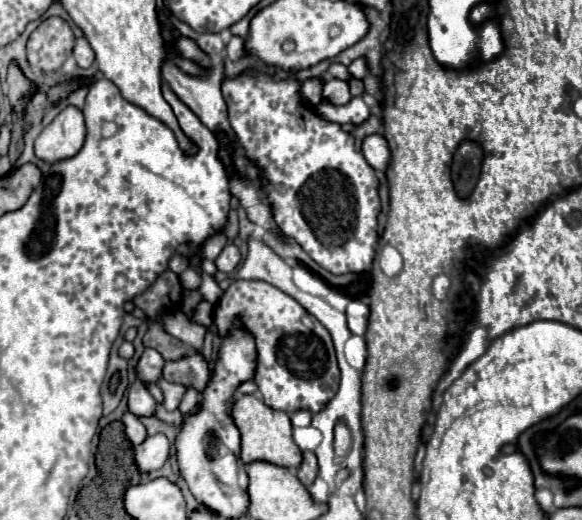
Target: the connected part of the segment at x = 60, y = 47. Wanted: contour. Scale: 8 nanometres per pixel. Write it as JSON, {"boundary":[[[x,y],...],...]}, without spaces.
{"boundary":[[[45,19],[27,41],[27,59],[31,65],[47,71],[55,71],[71,55],[75,35],[65,19]]]}

